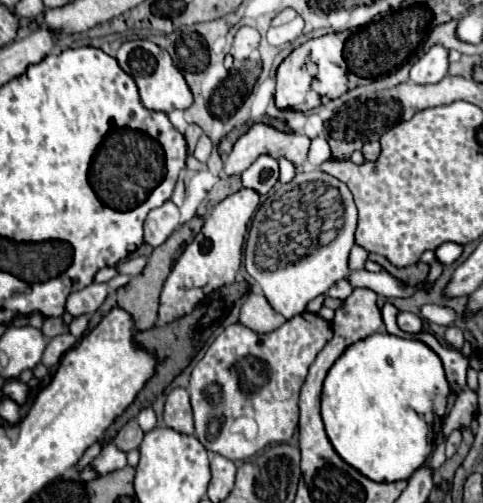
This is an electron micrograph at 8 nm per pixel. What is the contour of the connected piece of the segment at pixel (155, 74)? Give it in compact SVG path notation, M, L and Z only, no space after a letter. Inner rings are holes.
M133 39L133 41L125 41L117 55L115 55L119 67L129 73L137 87L139 87L139 95L141 95L141 103L151 109L151 111L163 111L163 113L171 113L173 109L185 111L191 107L193 103L193 93L187 87L185 77L181 75L181 71L175 67L171 55L161 49L159 45L147 41L147 39Z

